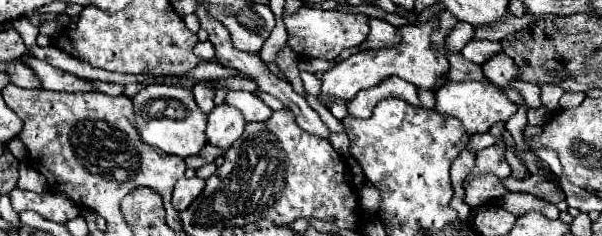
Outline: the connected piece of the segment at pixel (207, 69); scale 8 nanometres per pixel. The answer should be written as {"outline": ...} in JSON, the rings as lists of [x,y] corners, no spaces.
{"outline":[[[201,61],[190,73],[183,76],[183,78],[194,81],[202,80],[217,80],[217,79],[226,79],[229,77],[241,77],[245,79],[250,79],[248,75],[244,73],[228,68],[223,67],[218,63],[212,61]]]}

